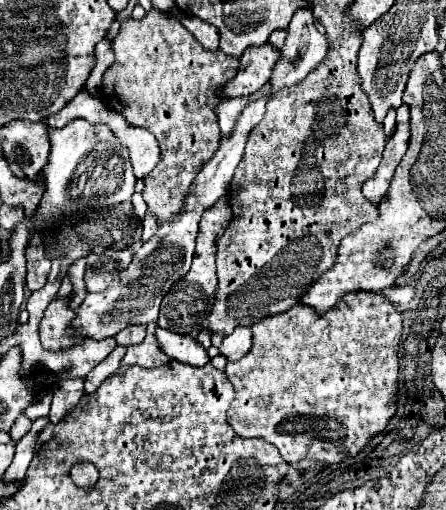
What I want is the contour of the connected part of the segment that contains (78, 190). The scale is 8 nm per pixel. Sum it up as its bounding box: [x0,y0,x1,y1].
[32,118,136,224]

